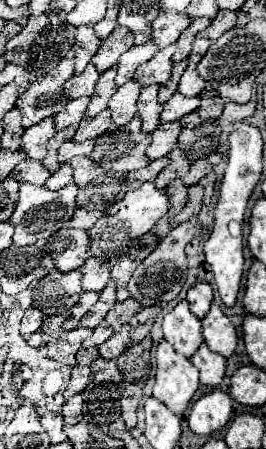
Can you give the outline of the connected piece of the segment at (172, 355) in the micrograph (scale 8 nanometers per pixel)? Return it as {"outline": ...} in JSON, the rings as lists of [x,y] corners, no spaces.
{"outline":[[[162,341],[156,349],[156,363],[154,397],[162,401],[174,415],[182,415],[200,387],[198,371],[166,341]]]}

